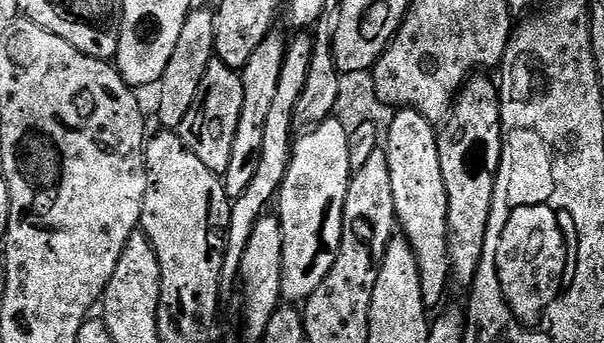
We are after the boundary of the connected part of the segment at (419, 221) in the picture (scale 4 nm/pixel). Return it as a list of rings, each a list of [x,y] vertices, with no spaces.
[[[399,108],[394,111],[395,114],[391,118],[391,123],[388,124],[387,130],[385,126],[385,149],[387,152],[387,159],[389,160],[389,181],[393,184],[393,204],[395,205],[395,217],[397,219],[398,229],[401,231],[402,237],[406,238],[408,244],[411,246],[411,251],[415,253],[415,263],[419,265],[419,275],[421,276],[421,296],[423,297],[423,303],[427,305],[429,308],[435,308],[440,305],[439,301],[443,298],[443,293],[447,290],[447,282],[449,286],[449,281],[452,279],[451,277],[451,257],[449,256],[449,244],[447,243],[447,233],[449,232],[449,192],[445,192],[445,176],[441,176],[441,152],[439,151],[439,135],[437,133],[436,127],[429,120],[425,120],[425,116],[421,116],[421,112],[417,112],[416,110],[409,110],[406,108]]]

